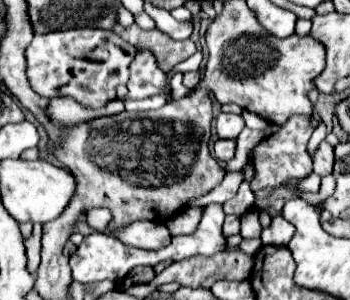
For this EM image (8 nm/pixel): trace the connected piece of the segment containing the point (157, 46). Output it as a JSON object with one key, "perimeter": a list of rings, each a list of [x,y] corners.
{"perimeter":[[[117,23],[117,25],[113,25],[113,31],[119,37],[123,37],[125,41],[129,41],[131,45],[141,45],[141,47],[149,49],[157,57],[157,63],[165,73],[195,53],[195,43],[191,39],[175,41],[169,35],[161,33],[159,29],[143,31],[135,23],[131,27],[121,27]]]}

